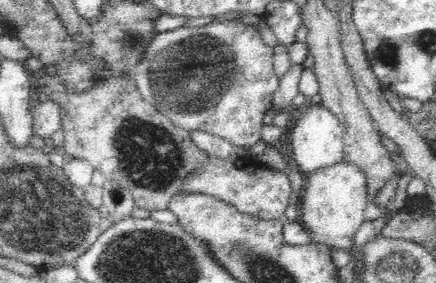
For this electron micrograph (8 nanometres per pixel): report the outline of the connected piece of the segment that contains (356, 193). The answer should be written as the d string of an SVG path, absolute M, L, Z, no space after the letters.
M345 160L308 175L303 185L305 194L301 195L297 207L298 221L310 233L312 242L355 254L354 235L365 222L365 209L371 201L365 185L365 172Z

